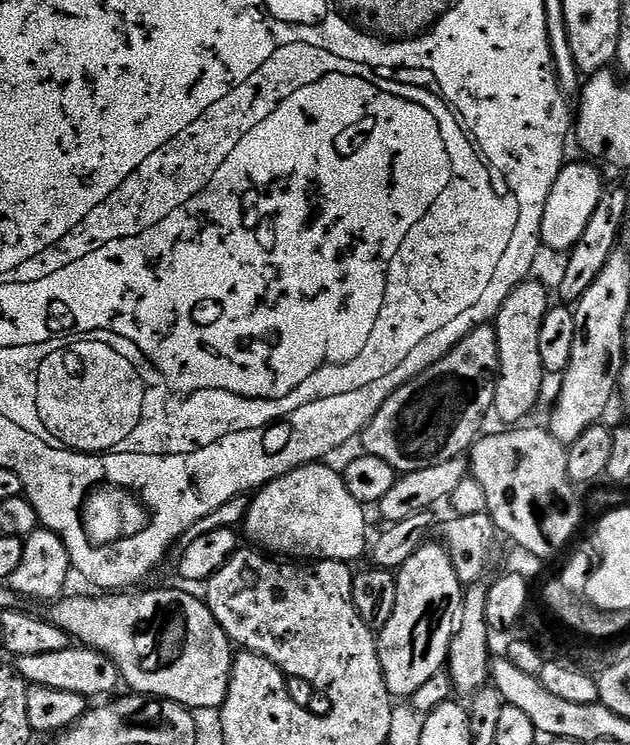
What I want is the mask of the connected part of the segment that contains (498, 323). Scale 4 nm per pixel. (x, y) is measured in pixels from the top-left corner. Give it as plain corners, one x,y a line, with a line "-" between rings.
531,278
520,284
506,298
506,302
494,317
494,327
498,334
498,354
500,355
500,376
496,380
496,393
492,412
501,420
501,425
516,426
536,408
540,391
544,388
546,373
542,366
542,353
538,350
538,333
550,307
550,292

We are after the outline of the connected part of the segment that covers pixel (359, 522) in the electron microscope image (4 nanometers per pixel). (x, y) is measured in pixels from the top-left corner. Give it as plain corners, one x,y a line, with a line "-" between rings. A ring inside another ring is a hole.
327,463
304,464
285,476
271,480
251,497
248,512
242,521
243,535
253,540
257,549
280,558
299,558
304,562
317,560
343,560
353,562
360,555
365,555
370,544
368,524
364,521
365,505
360,504
346,490
346,482
339,471
327,468

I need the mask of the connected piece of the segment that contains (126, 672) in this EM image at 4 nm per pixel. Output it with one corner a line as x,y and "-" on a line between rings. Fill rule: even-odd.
152,588
149,592
124,590
119,594
96,594
100,596
65,595
51,605
50,619
73,641
83,647
101,652
116,663
120,679
129,684
133,693
142,696
157,696
159,700
173,700
183,708
212,708
219,710
232,677
234,645
228,635
218,626
207,603
192,592
180,588

